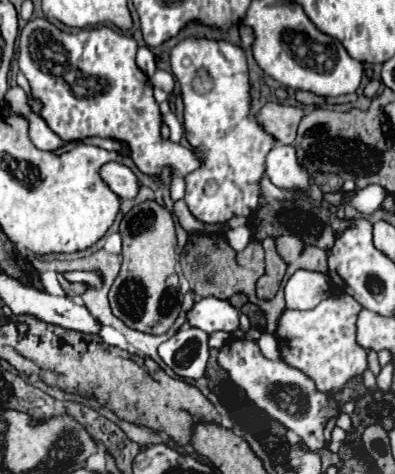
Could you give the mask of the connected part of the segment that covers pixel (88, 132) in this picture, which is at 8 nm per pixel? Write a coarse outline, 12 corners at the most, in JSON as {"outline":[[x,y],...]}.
{"outline":[[20,31],[18,67],[62,141],[118,139],[136,167],[200,167],[160,135],[138,43]]}

